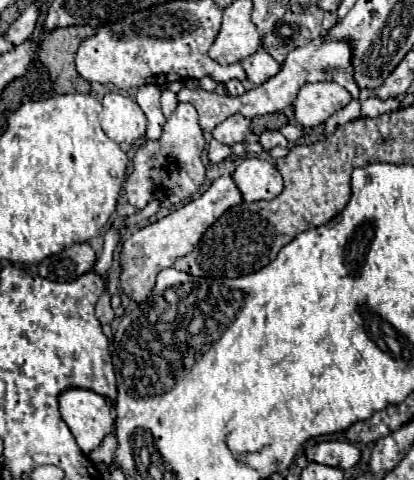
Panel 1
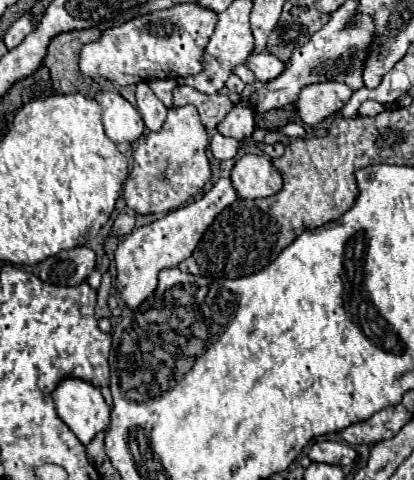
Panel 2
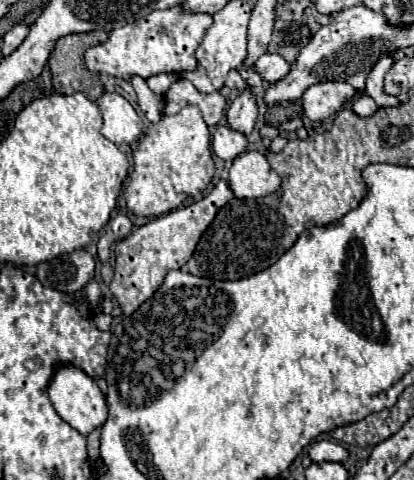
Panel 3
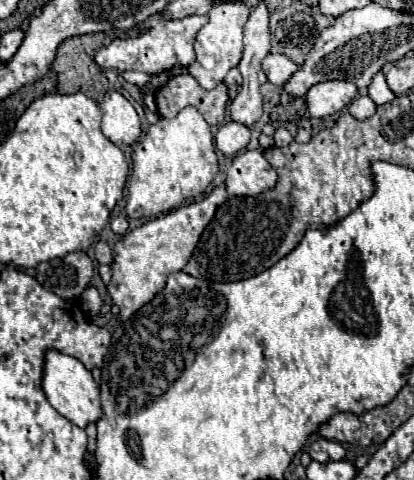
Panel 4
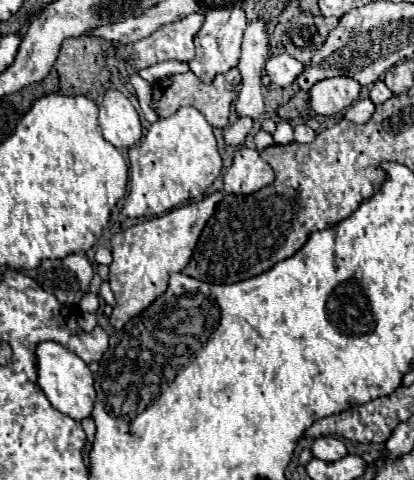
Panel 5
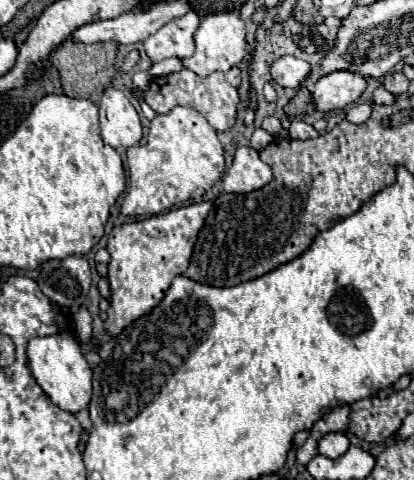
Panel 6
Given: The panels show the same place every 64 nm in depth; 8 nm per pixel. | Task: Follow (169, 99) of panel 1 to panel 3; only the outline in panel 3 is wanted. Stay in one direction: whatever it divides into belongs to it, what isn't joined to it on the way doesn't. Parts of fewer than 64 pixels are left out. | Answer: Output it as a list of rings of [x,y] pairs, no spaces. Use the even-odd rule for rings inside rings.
[[[160,74],[160,76],[152,76],[152,78],[148,78],[148,86],[150,86],[150,90],[152,90],[154,94],[158,94],[158,96],[166,96],[168,88],[170,88],[176,80],[178,80],[176,74]]]

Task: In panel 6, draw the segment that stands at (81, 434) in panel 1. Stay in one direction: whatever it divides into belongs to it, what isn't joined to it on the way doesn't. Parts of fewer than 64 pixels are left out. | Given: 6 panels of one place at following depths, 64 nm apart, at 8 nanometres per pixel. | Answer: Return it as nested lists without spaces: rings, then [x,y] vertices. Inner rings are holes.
[[[58,334],[46,338],[32,338],[28,344],[28,366],[38,382],[38,386],[48,394],[48,398],[62,410],[76,414],[88,408],[92,398],[92,370],[82,356],[78,342],[72,334]]]

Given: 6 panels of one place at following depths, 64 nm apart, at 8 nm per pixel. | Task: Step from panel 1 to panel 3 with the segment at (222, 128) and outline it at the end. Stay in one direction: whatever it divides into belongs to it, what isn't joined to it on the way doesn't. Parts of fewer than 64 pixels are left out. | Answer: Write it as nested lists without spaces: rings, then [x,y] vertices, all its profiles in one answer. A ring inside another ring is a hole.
[[[246,90],[230,104],[230,108],[226,112],[226,126],[234,132],[250,136],[250,132],[254,130],[254,124],[256,124],[256,116],[258,116],[256,102],[254,102],[252,94]]]

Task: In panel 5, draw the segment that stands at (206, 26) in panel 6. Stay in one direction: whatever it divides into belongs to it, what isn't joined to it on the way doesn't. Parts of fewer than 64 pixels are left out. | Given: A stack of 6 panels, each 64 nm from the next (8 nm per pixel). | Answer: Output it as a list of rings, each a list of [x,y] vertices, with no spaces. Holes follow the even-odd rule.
[[[226,6],[216,8],[206,14],[206,22],[200,28],[200,32],[194,38],[196,44],[196,62],[188,62],[190,70],[204,82],[210,84],[216,74],[226,74],[230,68],[234,68],[240,60],[240,44],[242,44],[242,32],[246,28],[248,20],[240,6]]]

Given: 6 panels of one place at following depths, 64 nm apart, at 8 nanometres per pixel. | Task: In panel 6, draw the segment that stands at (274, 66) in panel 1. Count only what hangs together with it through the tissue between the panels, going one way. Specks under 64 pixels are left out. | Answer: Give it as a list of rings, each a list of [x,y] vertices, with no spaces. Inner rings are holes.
[[[280,56],[270,64],[272,80],[284,88],[298,88],[310,72],[310,64],[294,56]]]

